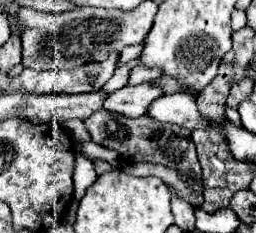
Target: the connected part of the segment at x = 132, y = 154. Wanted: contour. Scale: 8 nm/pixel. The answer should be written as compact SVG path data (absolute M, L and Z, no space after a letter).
M99 110L91 114L87 120L83 120L87 132L91 134L91 140L115 150L119 156L123 156L127 162L153 162L163 164L167 168L175 168L181 176L191 178L189 188L195 194L203 192L203 180L201 180L201 164L197 160L195 144L191 140L191 132L187 128L175 126L175 124L161 124L151 120L149 116L141 118L125 118L121 114L111 114L105 110Z

